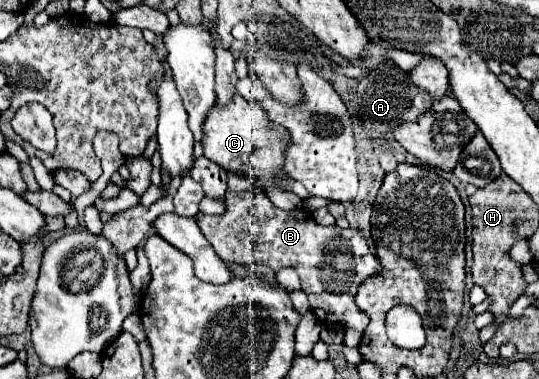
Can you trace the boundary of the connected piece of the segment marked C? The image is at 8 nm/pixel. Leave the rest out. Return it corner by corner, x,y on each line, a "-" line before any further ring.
236,93
228,105
214,105
212,113
204,119
204,137
202,137
202,147
204,147
204,157
210,161
218,163
226,171
234,173
244,173
244,175
254,175
262,183
276,183
276,173
284,173
280,167
284,163
284,149
288,147
290,139
284,127
274,125
266,111
258,103
252,103
244,99
244,95

